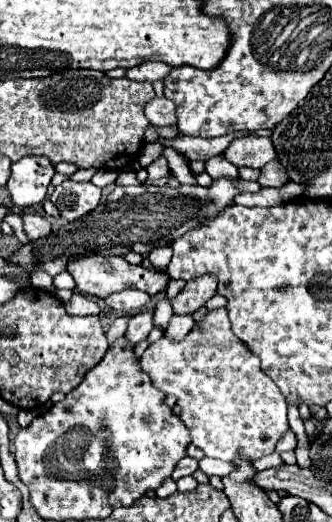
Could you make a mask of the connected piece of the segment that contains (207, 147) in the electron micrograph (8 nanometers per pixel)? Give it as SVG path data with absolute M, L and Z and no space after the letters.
M236 131L211 139L178 135L171 139L160 138L159 143L174 148L190 161L207 161L216 155L222 154L234 139L251 134L249 131Z

